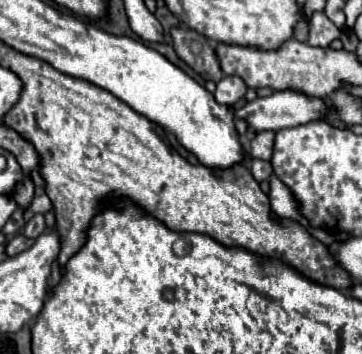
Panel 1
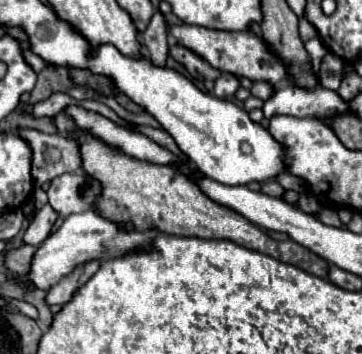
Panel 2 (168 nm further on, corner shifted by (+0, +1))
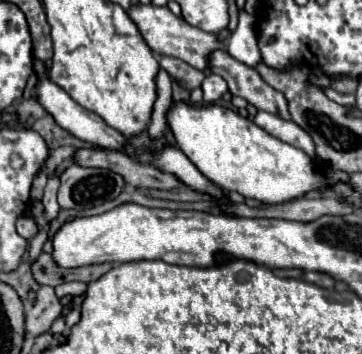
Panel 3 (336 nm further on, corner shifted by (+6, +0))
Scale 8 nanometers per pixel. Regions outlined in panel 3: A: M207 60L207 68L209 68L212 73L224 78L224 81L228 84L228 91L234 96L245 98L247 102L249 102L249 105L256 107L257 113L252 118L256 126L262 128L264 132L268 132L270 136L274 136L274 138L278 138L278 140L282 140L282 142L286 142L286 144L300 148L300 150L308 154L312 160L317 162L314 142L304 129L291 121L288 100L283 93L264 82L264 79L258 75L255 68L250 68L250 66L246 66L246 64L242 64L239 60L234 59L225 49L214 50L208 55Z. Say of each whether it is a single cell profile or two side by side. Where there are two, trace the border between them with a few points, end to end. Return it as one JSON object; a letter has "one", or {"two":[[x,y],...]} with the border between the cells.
{"A":{"two":[[257,111],[268,111],[290,121]]}}

